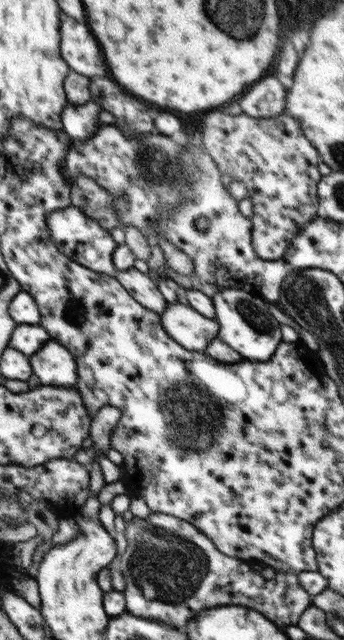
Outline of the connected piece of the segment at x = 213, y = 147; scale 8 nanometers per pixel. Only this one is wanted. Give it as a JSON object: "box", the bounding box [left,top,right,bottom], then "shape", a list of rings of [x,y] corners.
{"box":[201,111,322,260],"shape":[[[214,111],[206,117],[201,133],[205,149],[216,161],[221,173],[242,182],[247,189],[246,197],[251,197],[254,212],[249,219],[252,220],[252,243],[256,255],[265,260],[280,259],[292,236],[302,230],[306,222],[317,217],[320,200],[317,184],[322,177],[318,170],[321,162],[318,151],[306,139],[298,120],[283,113],[269,118],[254,118],[244,113],[232,116]]]}

